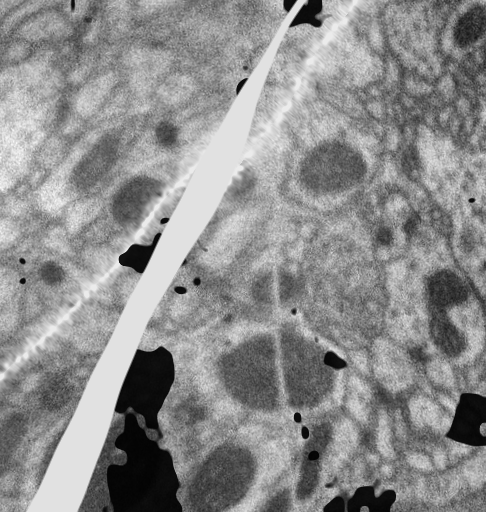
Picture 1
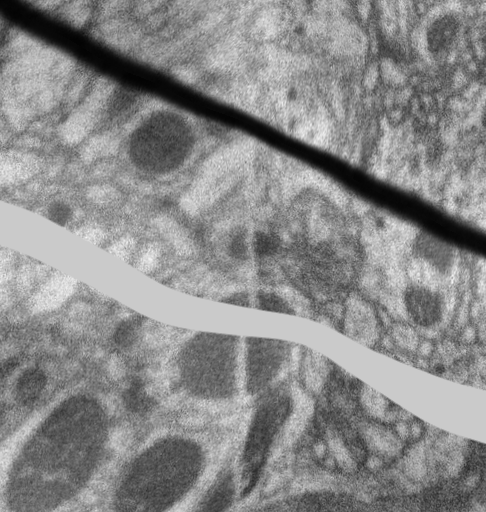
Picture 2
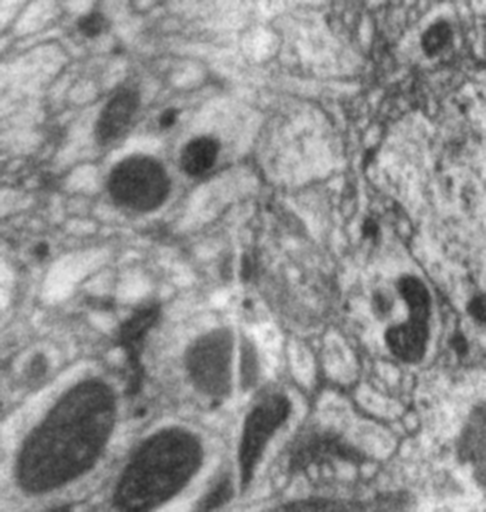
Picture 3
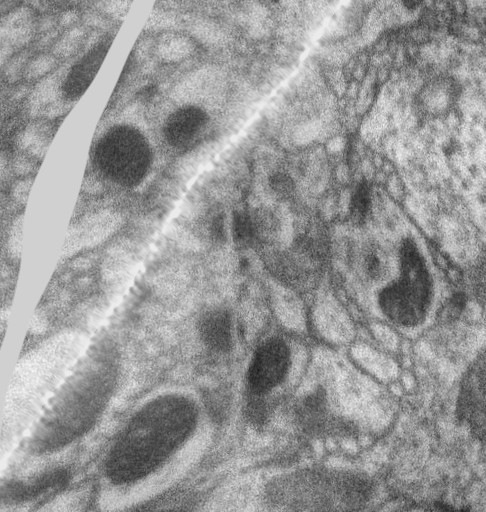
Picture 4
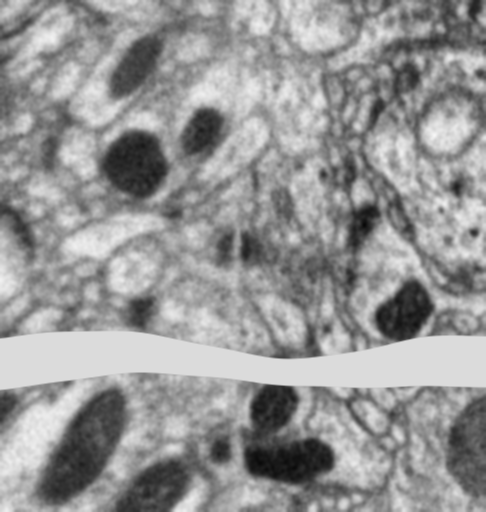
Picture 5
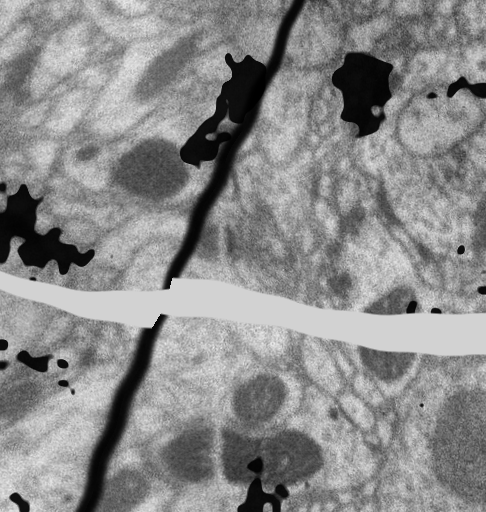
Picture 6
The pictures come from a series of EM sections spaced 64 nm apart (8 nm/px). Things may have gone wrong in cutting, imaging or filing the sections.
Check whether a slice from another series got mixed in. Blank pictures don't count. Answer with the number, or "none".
none

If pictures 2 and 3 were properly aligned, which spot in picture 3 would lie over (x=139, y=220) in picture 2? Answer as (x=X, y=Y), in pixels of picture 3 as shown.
(x=123, y=252)

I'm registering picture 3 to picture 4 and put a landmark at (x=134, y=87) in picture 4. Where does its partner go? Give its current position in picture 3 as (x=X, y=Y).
(x=151, y=114)

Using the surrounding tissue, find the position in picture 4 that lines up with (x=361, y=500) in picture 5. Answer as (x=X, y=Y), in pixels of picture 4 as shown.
(x=366, y=449)

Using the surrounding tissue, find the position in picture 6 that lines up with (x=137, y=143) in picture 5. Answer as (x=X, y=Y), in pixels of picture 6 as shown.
(x=155, y=152)

